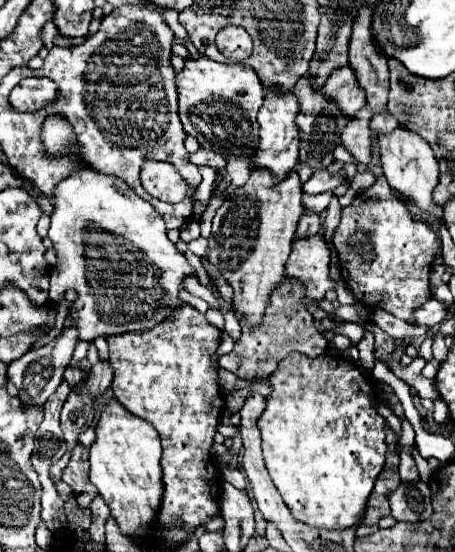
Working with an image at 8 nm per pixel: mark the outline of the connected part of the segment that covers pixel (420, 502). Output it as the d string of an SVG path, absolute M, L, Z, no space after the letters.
M423 481L417 483L401 483L391 495L391 515L395 521L425 521L431 517L431 493L429 485Z

